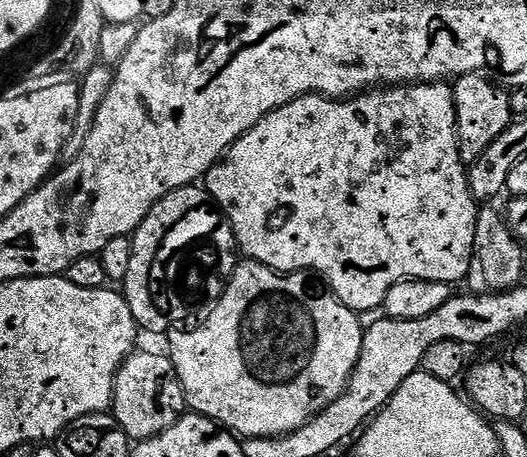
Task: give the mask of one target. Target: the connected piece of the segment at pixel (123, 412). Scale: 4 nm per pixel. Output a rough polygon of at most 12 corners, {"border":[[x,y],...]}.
{"border":[[136,350],[115,374],[113,414],[128,440],[188,410],[166,354]]}

